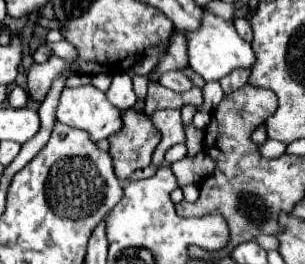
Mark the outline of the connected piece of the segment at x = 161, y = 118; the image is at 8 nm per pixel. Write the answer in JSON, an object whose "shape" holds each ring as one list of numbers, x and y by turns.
{"shape":[[172,109,172,111,156,111,152,115,152,123,160,129,162,133,162,141,152,157,152,163,158,165,166,151,176,145,176,143,184,143,184,125,182,125,182,119,180,119,180,109]]}

